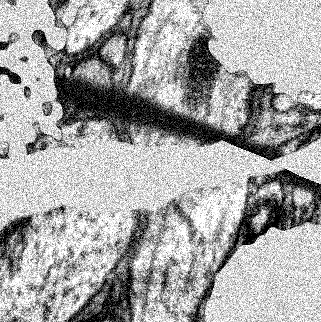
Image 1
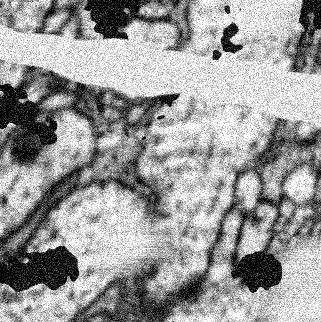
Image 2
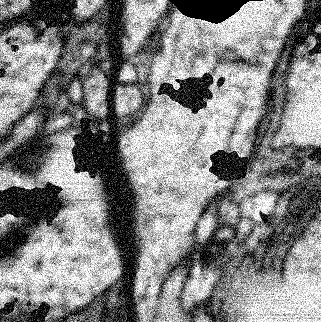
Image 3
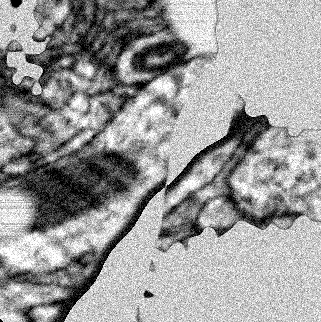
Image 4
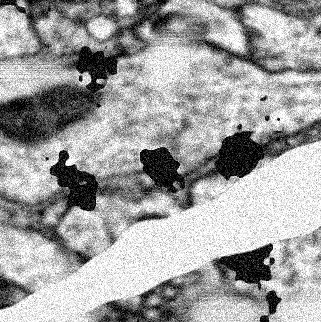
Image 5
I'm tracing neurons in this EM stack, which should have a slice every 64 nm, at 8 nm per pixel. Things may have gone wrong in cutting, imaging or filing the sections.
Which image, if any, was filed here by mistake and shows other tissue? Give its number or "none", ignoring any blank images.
none

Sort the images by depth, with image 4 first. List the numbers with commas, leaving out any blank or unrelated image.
4, 5, 1, 3, 2

